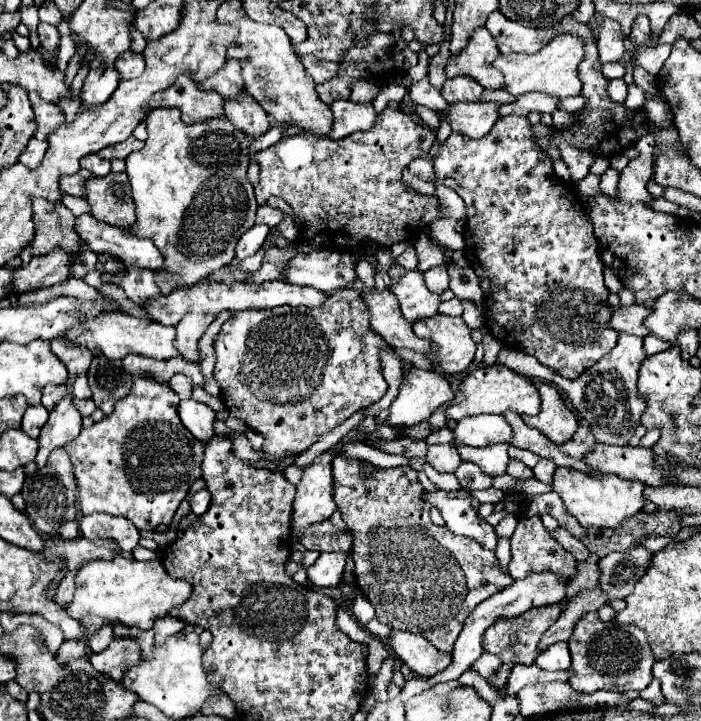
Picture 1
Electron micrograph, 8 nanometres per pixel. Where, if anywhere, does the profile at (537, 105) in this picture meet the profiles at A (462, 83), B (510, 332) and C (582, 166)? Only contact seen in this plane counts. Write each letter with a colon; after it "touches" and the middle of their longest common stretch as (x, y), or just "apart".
A: apart
B: touches (513, 114)
C: apart

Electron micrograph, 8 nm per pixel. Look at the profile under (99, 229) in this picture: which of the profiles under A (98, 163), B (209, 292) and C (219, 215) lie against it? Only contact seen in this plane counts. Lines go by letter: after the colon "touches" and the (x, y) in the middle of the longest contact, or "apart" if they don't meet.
A: apart
B: touches (141, 267)
C: touches (153, 242)

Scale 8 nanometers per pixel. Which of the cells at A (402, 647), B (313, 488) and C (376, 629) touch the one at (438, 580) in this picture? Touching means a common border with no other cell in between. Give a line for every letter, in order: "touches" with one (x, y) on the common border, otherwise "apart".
A: touches (425, 638)
B: touches (333, 480)
C: touches (383, 623)

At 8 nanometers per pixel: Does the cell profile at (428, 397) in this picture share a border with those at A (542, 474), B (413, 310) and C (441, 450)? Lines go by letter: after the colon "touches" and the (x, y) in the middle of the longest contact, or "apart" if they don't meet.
A: apart
B: apart
C: apart

